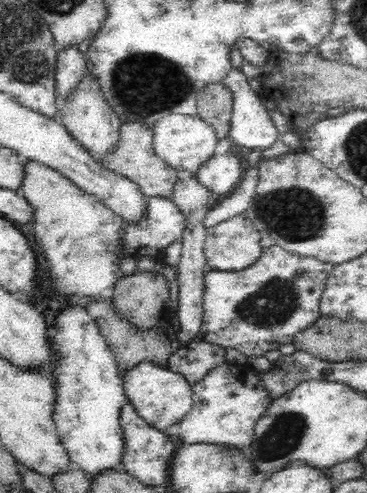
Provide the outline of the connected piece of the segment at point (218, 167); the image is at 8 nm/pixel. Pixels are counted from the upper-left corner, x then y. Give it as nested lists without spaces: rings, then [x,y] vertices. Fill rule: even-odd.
[[[229,136],[218,140],[211,159],[207,160],[195,174],[199,183],[218,198],[226,197],[243,180],[241,158],[230,153],[232,148]]]

